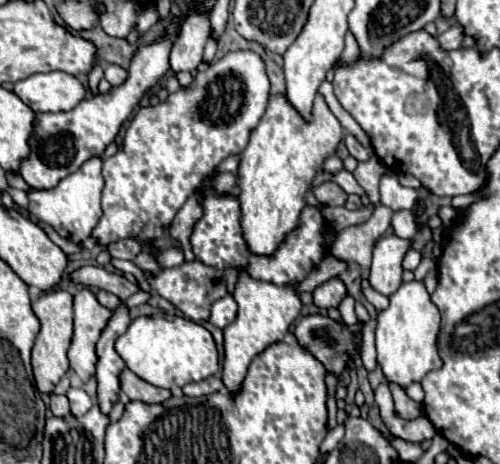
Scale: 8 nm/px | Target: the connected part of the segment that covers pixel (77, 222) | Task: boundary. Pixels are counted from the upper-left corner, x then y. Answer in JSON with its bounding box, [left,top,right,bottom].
[26,157,104,243]

